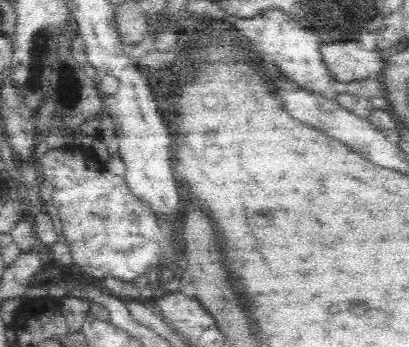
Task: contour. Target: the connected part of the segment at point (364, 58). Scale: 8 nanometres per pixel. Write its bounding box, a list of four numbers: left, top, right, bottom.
[320,40,384,83]

